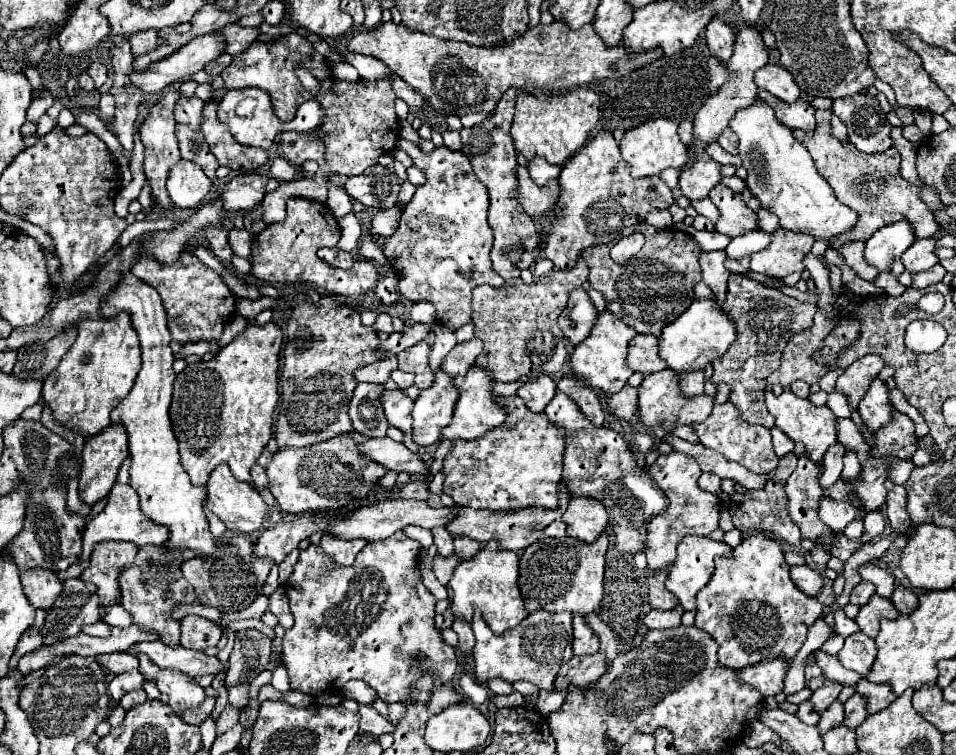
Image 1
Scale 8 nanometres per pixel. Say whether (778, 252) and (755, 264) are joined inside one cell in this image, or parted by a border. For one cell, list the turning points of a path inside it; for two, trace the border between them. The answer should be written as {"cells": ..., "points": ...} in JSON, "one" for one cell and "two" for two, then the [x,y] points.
{"cells":"one","points":[[767,260]]}

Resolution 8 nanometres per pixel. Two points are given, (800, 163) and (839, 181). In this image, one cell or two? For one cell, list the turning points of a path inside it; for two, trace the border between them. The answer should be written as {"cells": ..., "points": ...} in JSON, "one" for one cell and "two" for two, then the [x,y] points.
{"cells":"two","points":[[794,137],[799,139],[802,145],[806,147],[810,157],[814,160],[818,173],[828,181],[836,199],[842,205],[850,207]]}

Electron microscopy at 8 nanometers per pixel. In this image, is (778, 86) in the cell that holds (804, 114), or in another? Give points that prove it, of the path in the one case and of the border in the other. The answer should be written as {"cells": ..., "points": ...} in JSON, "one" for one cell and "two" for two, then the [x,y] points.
{"cells":"two","points":[[759,89],[769,91],[775,98],[783,99],[786,103],[794,102],[800,98]]}

